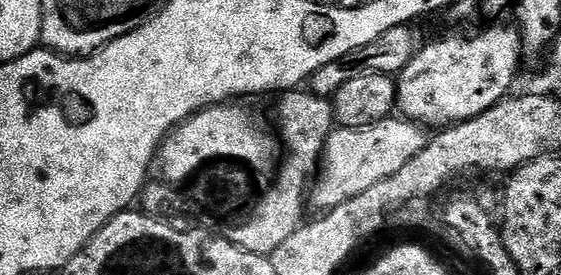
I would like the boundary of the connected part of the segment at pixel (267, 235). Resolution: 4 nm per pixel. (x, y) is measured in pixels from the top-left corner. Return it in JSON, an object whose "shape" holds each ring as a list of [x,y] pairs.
{"shape":[[[306,88],[287,90],[281,98],[277,129],[284,143],[284,157],[277,167],[274,181],[258,201],[258,206],[247,217],[250,219],[228,234],[230,241],[240,248],[267,256],[274,254],[276,248],[280,248],[280,244],[284,244],[284,240],[288,240],[288,236],[292,236],[292,232],[296,232],[296,228],[302,225],[302,213],[308,210],[306,191],[311,189],[315,181],[322,161],[322,149],[326,147],[330,131],[336,126],[331,99],[321,98]]]}

